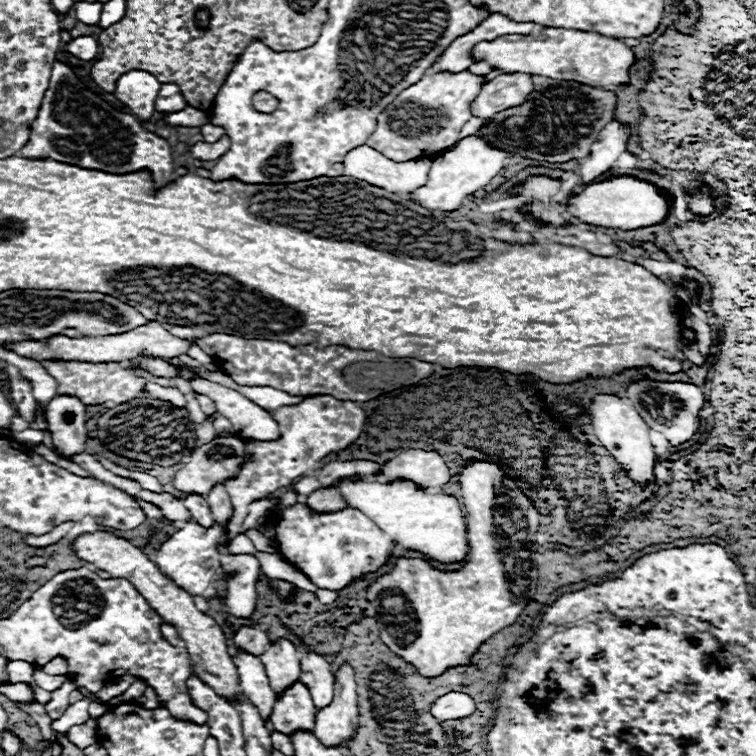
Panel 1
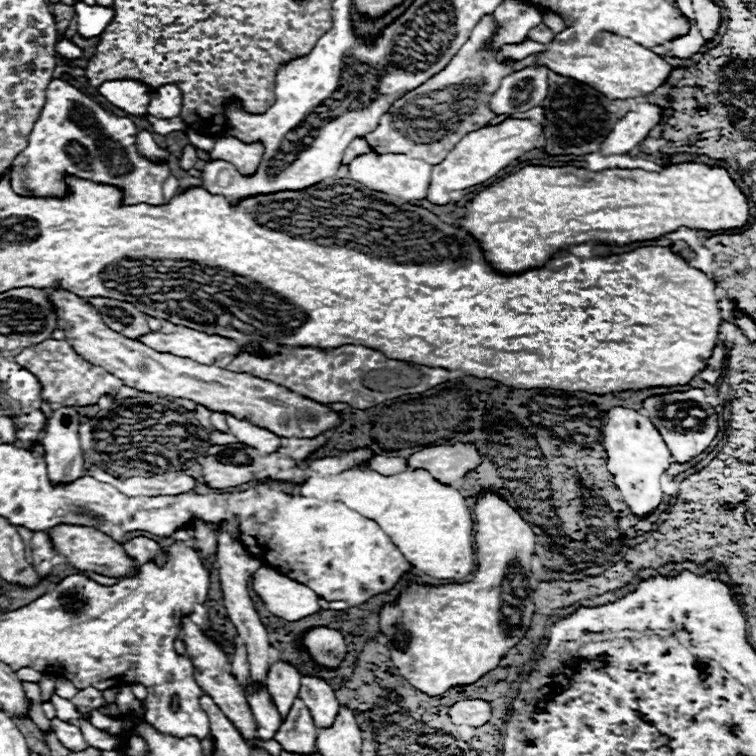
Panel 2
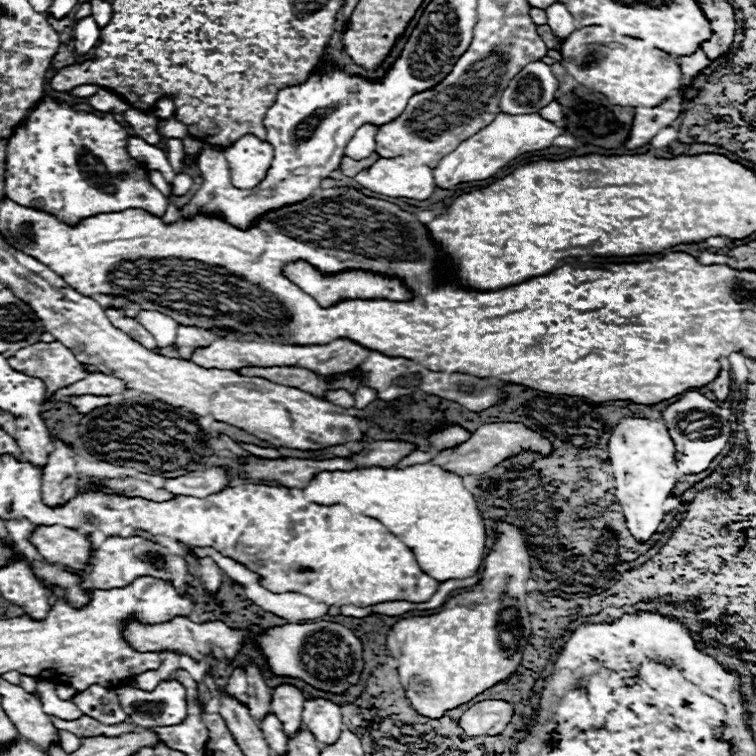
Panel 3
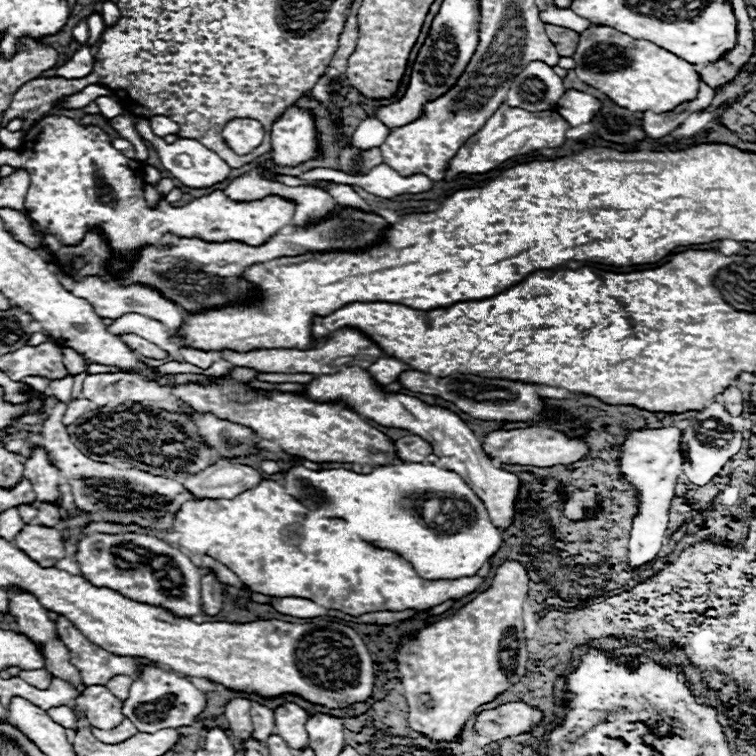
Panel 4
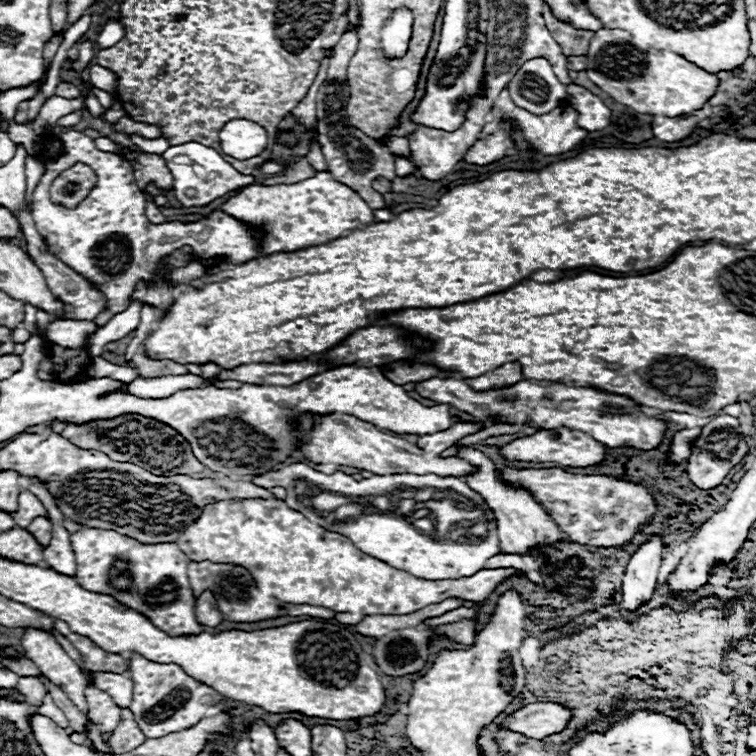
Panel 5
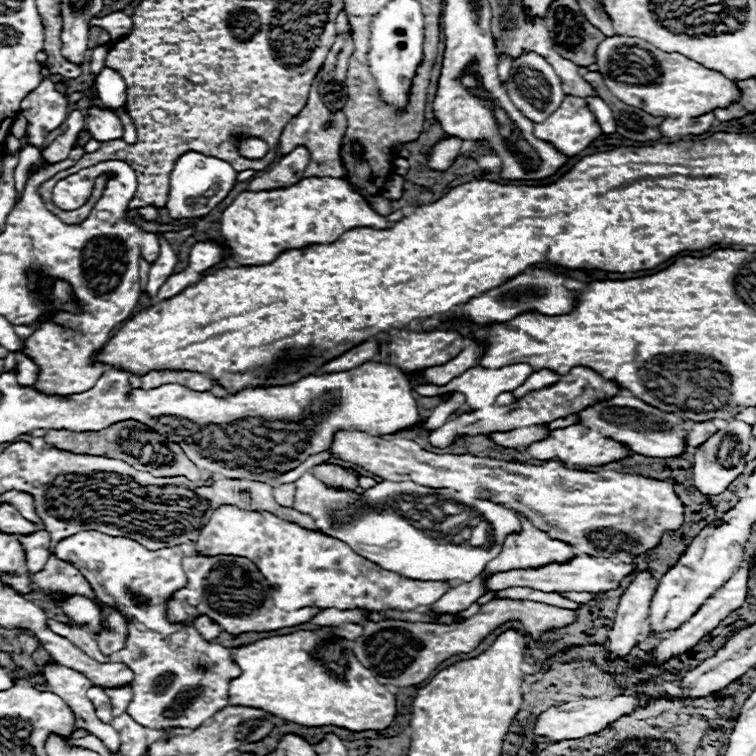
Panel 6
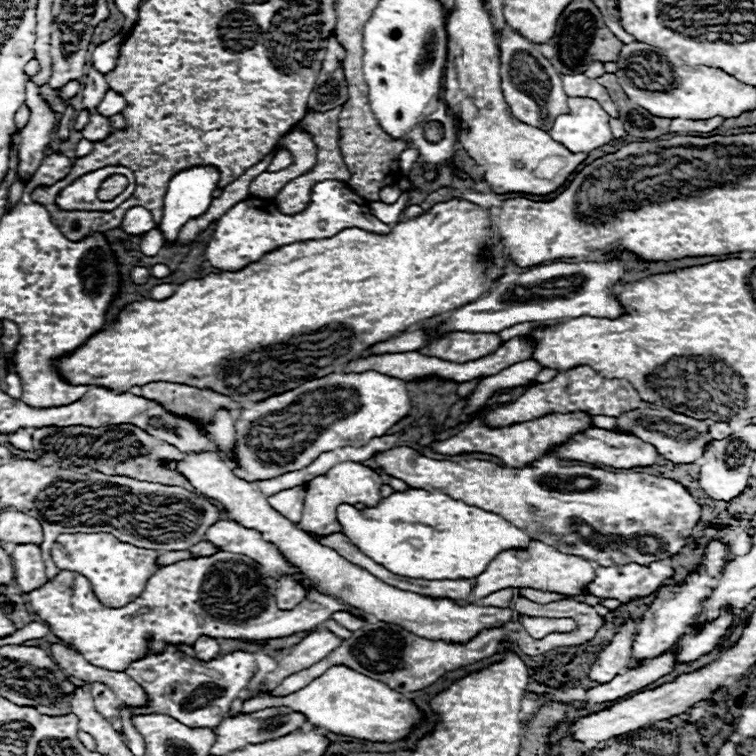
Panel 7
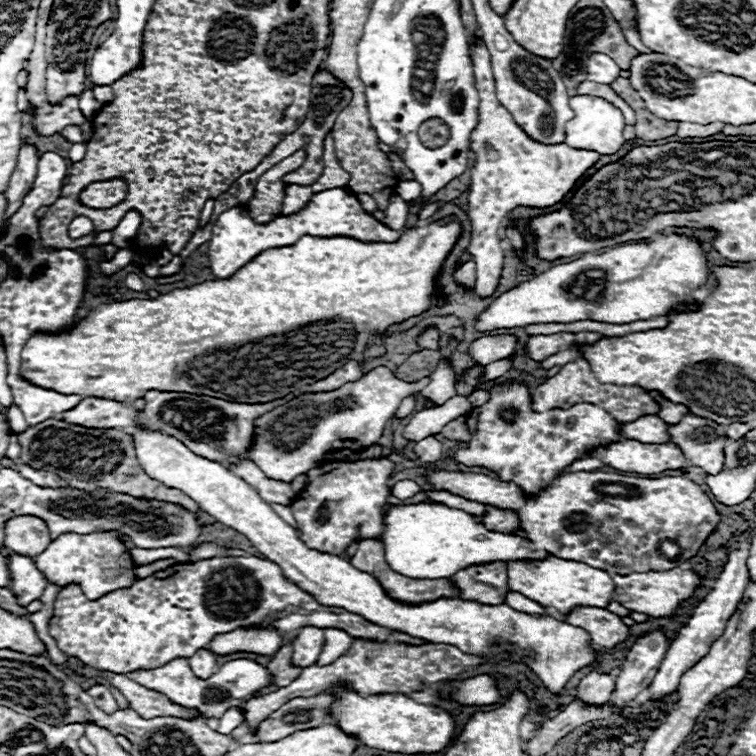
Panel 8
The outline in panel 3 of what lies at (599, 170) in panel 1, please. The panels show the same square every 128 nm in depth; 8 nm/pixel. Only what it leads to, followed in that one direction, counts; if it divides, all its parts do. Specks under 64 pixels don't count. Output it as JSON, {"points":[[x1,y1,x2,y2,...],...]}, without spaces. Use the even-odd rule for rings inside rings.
{"points":[[682,92,672,96,670,100,662,102,658,108,642,108,638,106,634,112,634,128,630,140,624,144,626,148,640,148,650,142,662,128,668,128,680,114,682,114]]}

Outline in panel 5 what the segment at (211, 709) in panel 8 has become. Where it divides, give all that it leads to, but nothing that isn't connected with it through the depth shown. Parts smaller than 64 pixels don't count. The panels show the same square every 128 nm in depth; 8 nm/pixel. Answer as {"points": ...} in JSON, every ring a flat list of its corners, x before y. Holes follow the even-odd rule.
{"points":[[82,528,70,536,70,546,76,556,76,580,82,588,114,596,126,608,132,608,166,632,168,636,200,634,204,626,198,624,194,614,194,598,186,568,188,556,178,544,138,544,132,538,120,536,114,530],[130,652,128,658,130,658,128,672,134,682,134,698,130,710,140,730,148,738,160,738,170,732,180,732,184,728,196,726,208,714,208,710,222,700,220,692,202,682,196,682,176,664,156,664,136,652]]}

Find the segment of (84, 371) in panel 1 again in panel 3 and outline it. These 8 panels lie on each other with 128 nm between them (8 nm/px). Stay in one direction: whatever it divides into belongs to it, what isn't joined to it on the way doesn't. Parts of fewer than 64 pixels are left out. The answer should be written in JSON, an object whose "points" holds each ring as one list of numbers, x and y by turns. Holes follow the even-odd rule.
{"points":[[56,340,26,346,14,356,10,356,8,364,10,368,28,376,38,376,46,384,48,394,70,386,82,380,82,376,86,376,74,354]]}

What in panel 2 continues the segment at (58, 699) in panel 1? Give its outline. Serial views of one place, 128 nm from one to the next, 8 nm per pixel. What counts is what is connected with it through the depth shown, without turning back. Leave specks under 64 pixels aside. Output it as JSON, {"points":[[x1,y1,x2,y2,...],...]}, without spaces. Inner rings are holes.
{"points":[[58,678,55,691,60,697,70,700,78,692,78,689,70,681],[57,717,51,720,51,728,56,732,56,736,66,748,70,748,70,752,79,752,84,750,88,744,84,742,83,735,76,726,66,724,66,722]]}

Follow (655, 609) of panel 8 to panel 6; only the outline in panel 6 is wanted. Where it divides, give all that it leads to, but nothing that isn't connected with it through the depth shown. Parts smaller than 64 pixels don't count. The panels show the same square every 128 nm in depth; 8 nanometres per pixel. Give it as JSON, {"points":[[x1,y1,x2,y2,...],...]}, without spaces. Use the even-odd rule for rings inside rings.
{"points":[[578,554,570,564,548,564,546,568,538,570,518,570,518,572,502,572,488,580,490,590,504,590,512,586,526,586,542,592,608,592,616,590,620,582,634,574,636,566,626,562,612,562,606,558,592,558]]}

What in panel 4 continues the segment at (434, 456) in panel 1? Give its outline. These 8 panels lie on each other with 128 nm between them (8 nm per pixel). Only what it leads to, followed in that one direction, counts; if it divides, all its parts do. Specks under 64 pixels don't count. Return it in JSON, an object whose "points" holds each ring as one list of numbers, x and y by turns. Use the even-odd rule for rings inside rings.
{"points":[[528,426,516,430,496,430,486,436,484,452,502,464,522,464,522,466,556,466,556,464,574,464,590,454,590,446,582,438,568,438,564,432,544,428,544,426]]}

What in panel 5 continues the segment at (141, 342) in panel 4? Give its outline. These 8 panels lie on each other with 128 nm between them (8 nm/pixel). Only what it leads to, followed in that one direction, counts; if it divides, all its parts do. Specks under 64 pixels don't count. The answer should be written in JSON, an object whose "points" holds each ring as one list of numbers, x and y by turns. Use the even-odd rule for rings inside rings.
{"points":[[144,354,134,356,134,366,140,374,140,378,158,378,158,376,178,376,188,374,188,368,172,362,172,360,148,360]]}

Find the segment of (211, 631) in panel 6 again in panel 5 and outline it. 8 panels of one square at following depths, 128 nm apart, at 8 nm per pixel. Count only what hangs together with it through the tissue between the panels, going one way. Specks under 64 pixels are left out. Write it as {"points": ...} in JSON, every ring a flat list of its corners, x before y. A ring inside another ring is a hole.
{"points":[[204,592,198,602,196,602,196,618,202,626,208,628,216,628,222,622,222,614,218,612,218,608,214,608,214,596,212,592]]}

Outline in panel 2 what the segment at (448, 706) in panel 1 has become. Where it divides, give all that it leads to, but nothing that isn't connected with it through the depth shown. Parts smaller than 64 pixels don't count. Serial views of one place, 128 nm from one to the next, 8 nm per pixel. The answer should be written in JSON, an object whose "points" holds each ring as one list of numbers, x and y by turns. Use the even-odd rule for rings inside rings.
{"points":[[462,700,450,706,450,718,458,726,484,726,492,718,492,706,486,700]]}

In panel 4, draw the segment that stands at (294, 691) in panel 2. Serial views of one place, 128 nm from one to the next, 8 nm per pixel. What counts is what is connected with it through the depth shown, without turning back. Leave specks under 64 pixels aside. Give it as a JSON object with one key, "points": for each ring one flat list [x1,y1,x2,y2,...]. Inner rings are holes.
{"points":[[294,702,282,704,276,712,276,734,286,740,286,744,294,750,302,750,308,746,308,732,306,732,306,720,308,714]]}

